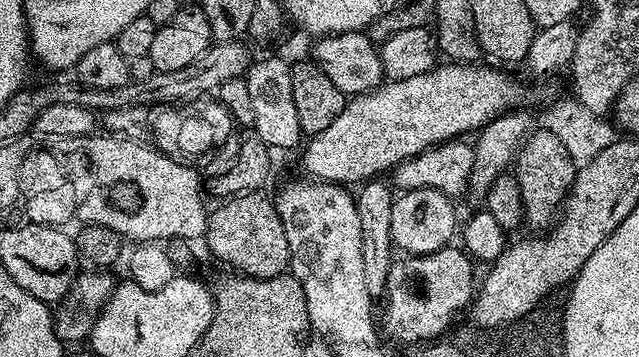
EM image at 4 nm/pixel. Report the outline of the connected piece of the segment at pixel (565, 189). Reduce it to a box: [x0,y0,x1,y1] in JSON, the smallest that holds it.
[515,129,577,226]

